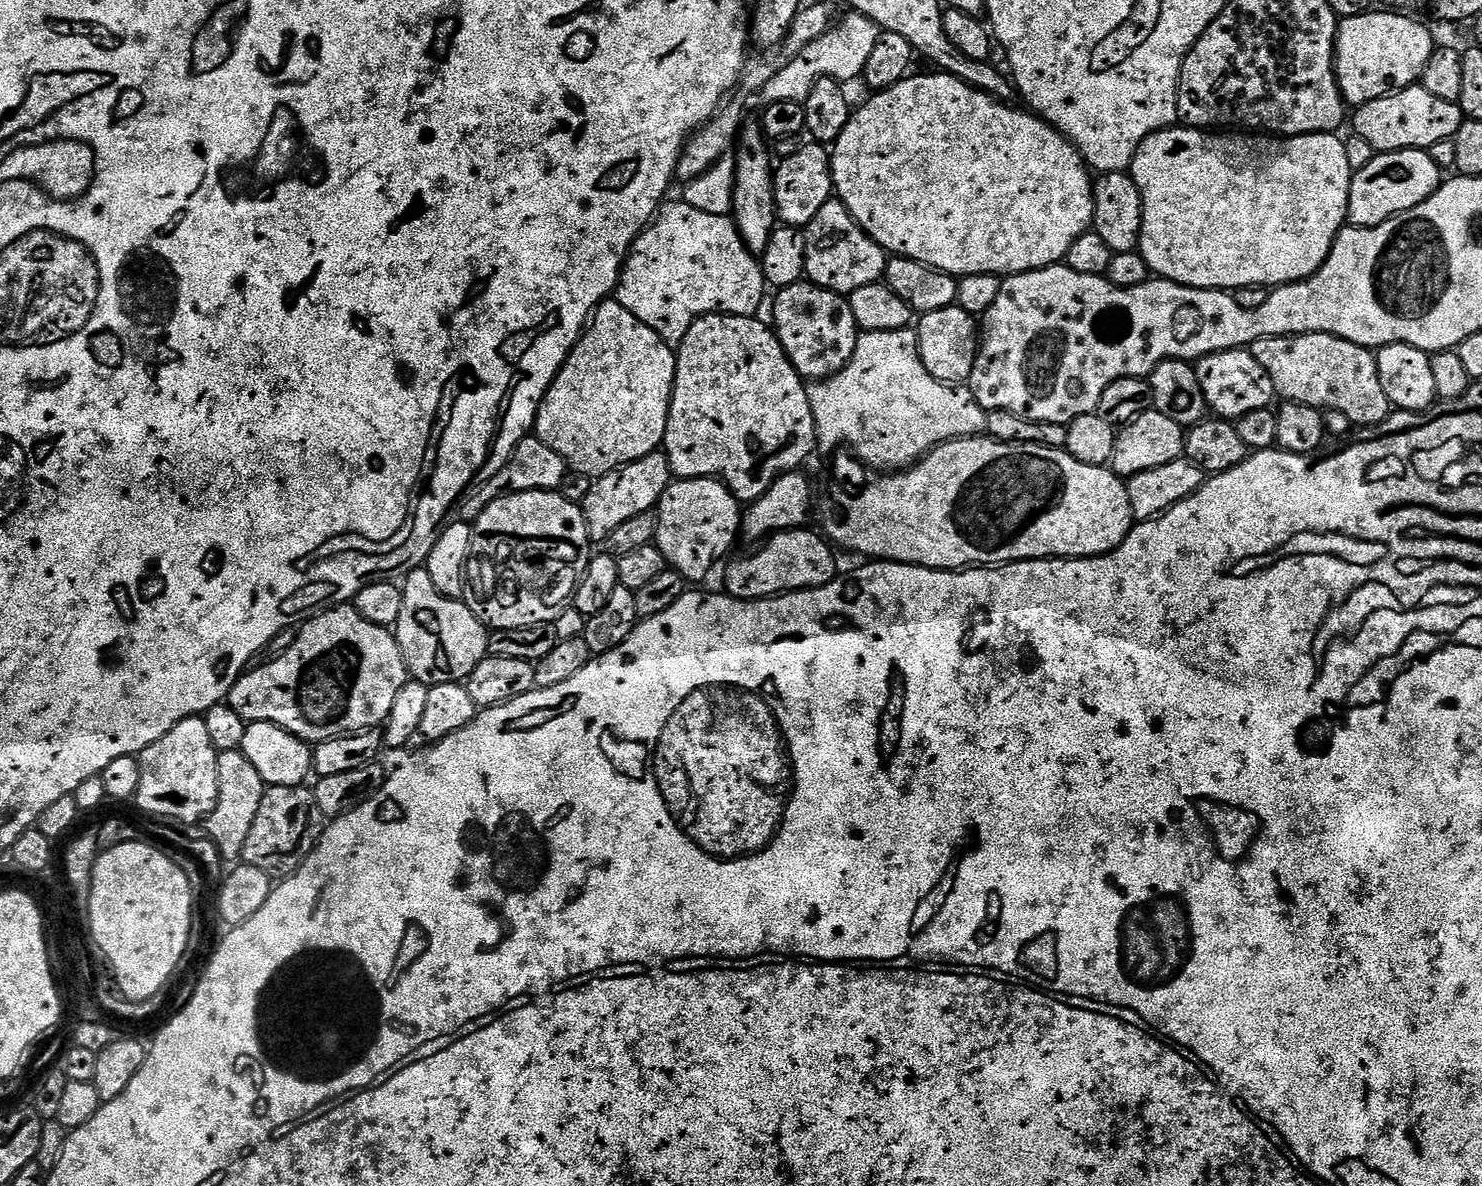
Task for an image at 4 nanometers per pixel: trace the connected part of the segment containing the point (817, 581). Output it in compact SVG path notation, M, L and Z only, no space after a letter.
M805 526L791 528L785 532L775 532L757 547L761 548L753 556L740 556L737 560L729 559L728 569L724 572L723 591L733 596L735 600L770 600L774 596L783 596L790 592L806 592L809 588L821 588L831 580L835 580L838 569L836 569L836 556L832 553L833 545L810 529L811 527Z

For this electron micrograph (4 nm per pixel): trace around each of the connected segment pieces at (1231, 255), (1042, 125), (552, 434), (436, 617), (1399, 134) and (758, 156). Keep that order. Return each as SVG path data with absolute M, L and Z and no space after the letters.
M1173 126L1145 138L1142 146L1138 146L1136 157L1132 159L1130 175L1142 194L1142 230L1138 251L1140 257L1147 262L1149 273L1155 274L1159 279L1172 280L1191 288L1235 290L1258 286L1271 290L1282 284L1305 280L1324 265L1337 234L1348 220L1348 199L1354 173L1350 161L1346 159L1344 140L1330 132L1277 138L1271 134L1217 134L1212 130Z
M936 70L933 73L933 76L909 74L894 86L872 94L861 108L857 107L853 111L846 122L846 130L842 130L842 134L830 148L832 187L835 195L844 203L846 210L850 210L864 233L871 236L874 242L878 242L878 246L882 246L885 252L892 256L917 260L931 268L937 268L939 272L949 272L957 278L970 274L994 274L1007 278L1016 276L1019 272L1033 272L1061 263L1076 239L1092 228L1094 180L1088 165L1080 157L1080 151L1059 130L1031 111L1019 112L1018 109L1011 108L1011 103L995 100L993 96L987 96L980 89L949 76L947 72Z
M614 298L602 301L592 313L580 341L558 370L554 382L546 390L536 415L534 435L554 454L558 454L573 473L582 476L605 476L624 464L657 451L663 445L672 387L676 381L676 354L646 322L638 322L626 306Z
M427 567L413 568L403 577L402 587L402 614L396 623L394 635L396 641L400 643L404 660L408 663L411 679L421 680L429 686L442 682L467 681L468 675L475 670L478 662L482 662L488 655L489 629L468 609L467 603L440 596L434 582L430 582Z
M1423 86L1402 88L1391 92L1389 96L1374 98L1374 102L1359 105L1353 112L1356 113L1350 116L1351 131L1366 138L1366 142L1370 142L1378 154L1407 148L1430 150L1438 142L1453 139L1466 119L1459 103L1451 104L1442 98L1434 98L1434 94L1430 94L1430 90Z
M745 127L738 138L736 157L735 192L733 194L732 217L744 245L755 256L763 255L769 239L777 225L776 203L773 194L774 158L767 137L759 128Z

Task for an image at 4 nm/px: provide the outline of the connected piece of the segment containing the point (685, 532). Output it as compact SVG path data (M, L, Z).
M715 478L703 480L677 479L662 494L656 513L657 548L662 550L669 569L682 574L685 581L700 580L720 559L729 555L736 536L742 532L742 504L724 481Z

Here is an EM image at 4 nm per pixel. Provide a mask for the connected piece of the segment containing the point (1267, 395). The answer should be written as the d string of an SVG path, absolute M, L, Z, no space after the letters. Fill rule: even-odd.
M1235 348L1229 352L1215 352L1202 357L1195 369L1198 374L1198 386L1202 386L1205 402L1221 420L1235 422L1240 417L1250 414L1250 410L1272 408L1272 400L1277 399L1274 382L1270 382L1270 374L1266 374L1266 370L1258 366L1251 351Z

